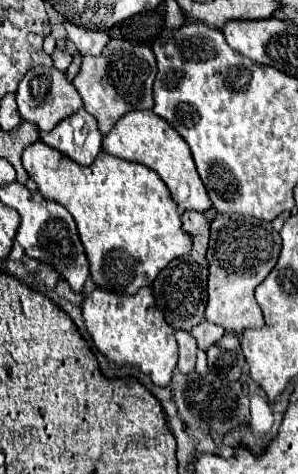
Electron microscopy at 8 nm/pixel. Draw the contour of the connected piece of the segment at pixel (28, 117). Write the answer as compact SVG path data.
M34 67L30 73L24 75L24 79L18 85L18 95L16 95L18 111L22 121L34 123L40 131L50 133L62 119L74 115L82 107L82 99L74 85L66 81L66 75L58 71L56 67Z

